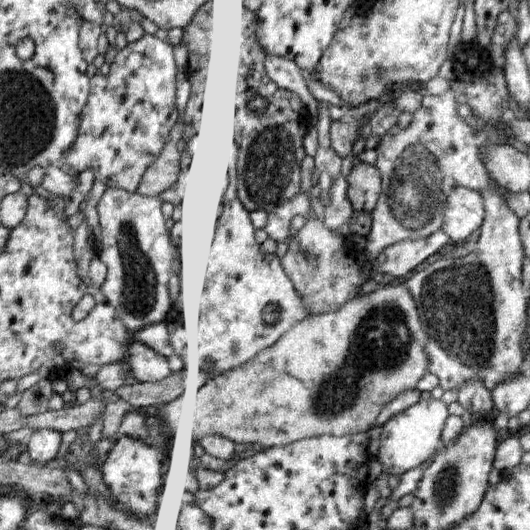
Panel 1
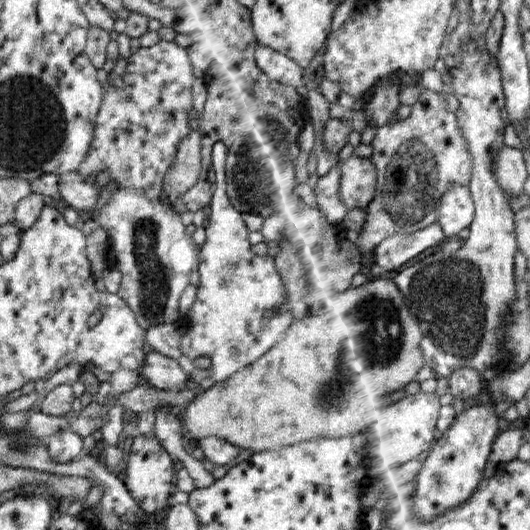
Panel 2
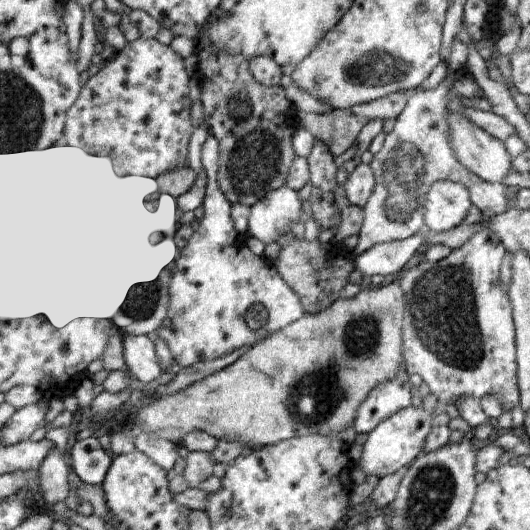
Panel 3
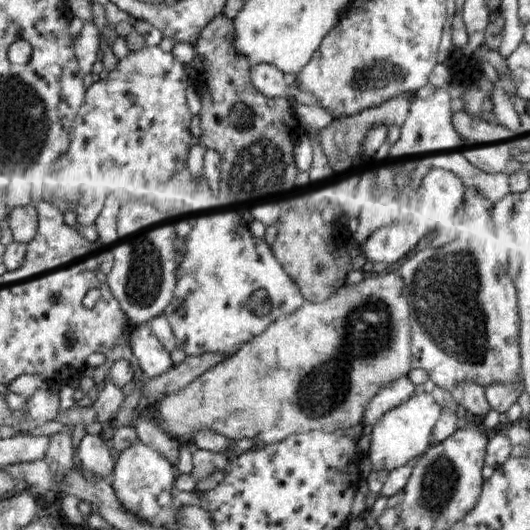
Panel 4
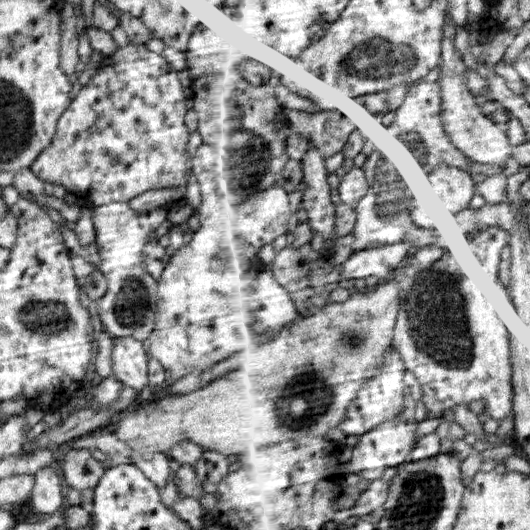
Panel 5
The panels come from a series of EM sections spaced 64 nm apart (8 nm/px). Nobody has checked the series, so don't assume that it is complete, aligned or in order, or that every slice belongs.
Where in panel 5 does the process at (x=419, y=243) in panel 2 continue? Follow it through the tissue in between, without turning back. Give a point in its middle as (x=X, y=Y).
(x=379, y=262)

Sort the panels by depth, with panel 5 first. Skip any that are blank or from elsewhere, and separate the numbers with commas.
5, 3, 4, 1, 2

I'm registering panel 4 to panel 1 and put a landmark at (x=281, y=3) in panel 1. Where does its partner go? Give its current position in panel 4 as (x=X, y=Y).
(x=269, y=8)

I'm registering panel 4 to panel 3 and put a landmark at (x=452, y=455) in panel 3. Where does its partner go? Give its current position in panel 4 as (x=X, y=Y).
(x=455, y=450)

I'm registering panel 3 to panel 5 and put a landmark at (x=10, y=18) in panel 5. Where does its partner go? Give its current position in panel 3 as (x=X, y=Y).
(x=11, y=13)

